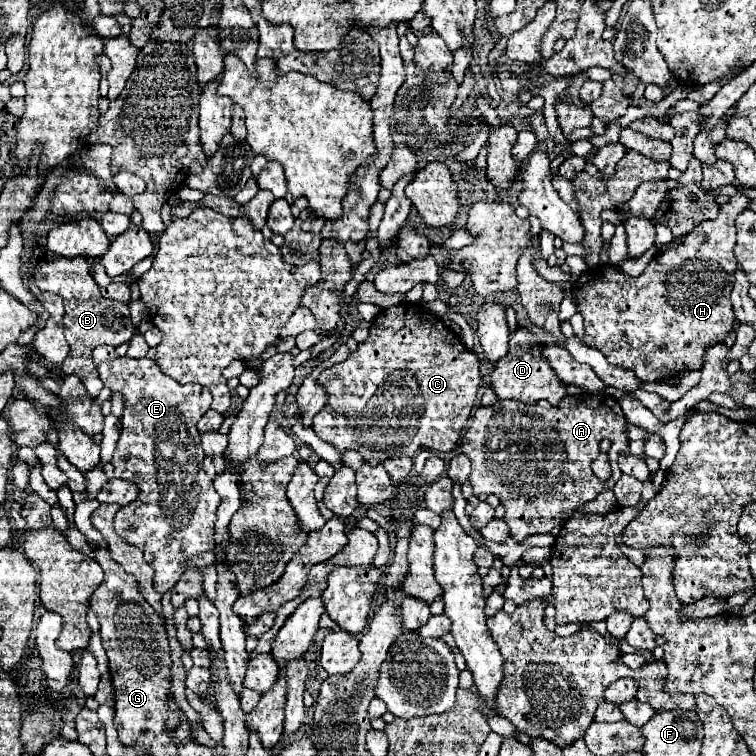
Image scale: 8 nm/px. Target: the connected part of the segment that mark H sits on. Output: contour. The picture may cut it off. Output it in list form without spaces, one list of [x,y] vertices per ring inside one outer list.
[[[744,192],[732,196],[720,206],[716,220],[698,224],[682,238],[682,246],[658,254],[638,278],[608,264],[588,268],[572,286],[574,302],[584,318],[584,344],[600,350],[610,364],[634,370],[642,382],[700,370],[706,346],[722,342],[734,324],[730,304],[736,272],[734,222],[750,202],[752,198]]]

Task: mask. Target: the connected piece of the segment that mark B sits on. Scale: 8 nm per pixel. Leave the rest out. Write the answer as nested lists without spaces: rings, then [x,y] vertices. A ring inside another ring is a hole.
[[[58,258],[54,262],[42,264],[38,272],[34,274],[34,282],[40,290],[58,294],[64,300],[66,314],[64,314],[64,328],[66,328],[66,340],[70,344],[70,354],[62,362],[64,374],[76,374],[84,386],[88,388],[90,396],[98,396],[104,388],[96,364],[92,360],[92,350],[100,344],[126,344],[134,336],[134,324],[130,322],[128,304],[112,302],[102,298],[98,284],[94,282],[86,258]]]

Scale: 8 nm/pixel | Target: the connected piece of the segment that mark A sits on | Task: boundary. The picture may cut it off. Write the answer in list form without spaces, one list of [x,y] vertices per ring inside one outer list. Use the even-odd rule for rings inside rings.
[[[604,392],[566,396],[558,408],[548,404],[546,400],[534,404],[522,404],[518,400],[498,400],[492,406],[478,406],[472,418],[472,426],[462,432],[460,452],[466,454],[472,462],[468,482],[474,488],[474,496],[498,496],[506,510],[504,522],[510,528],[510,538],[514,538],[516,542],[524,542],[528,536],[552,532],[556,526],[562,526],[570,516],[574,516],[574,512],[580,512],[580,508],[586,502],[594,500],[600,492],[614,488],[614,484],[622,476],[618,468],[618,456],[628,452],[626,418],[618,400]],[[602,440],[610,440],[608,456],[612,476],[606,482],[600,482],[590,468],[600,454]]]

